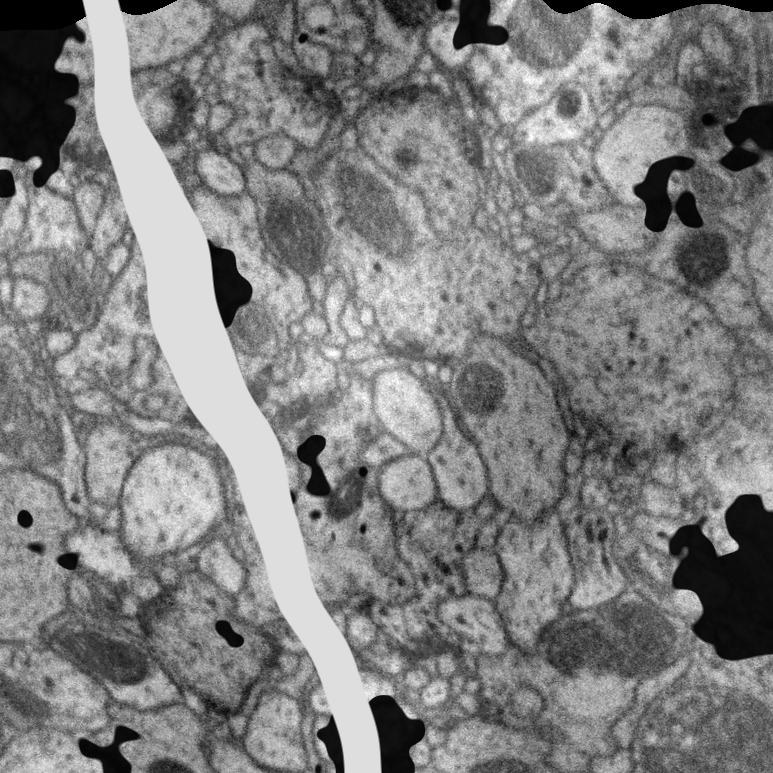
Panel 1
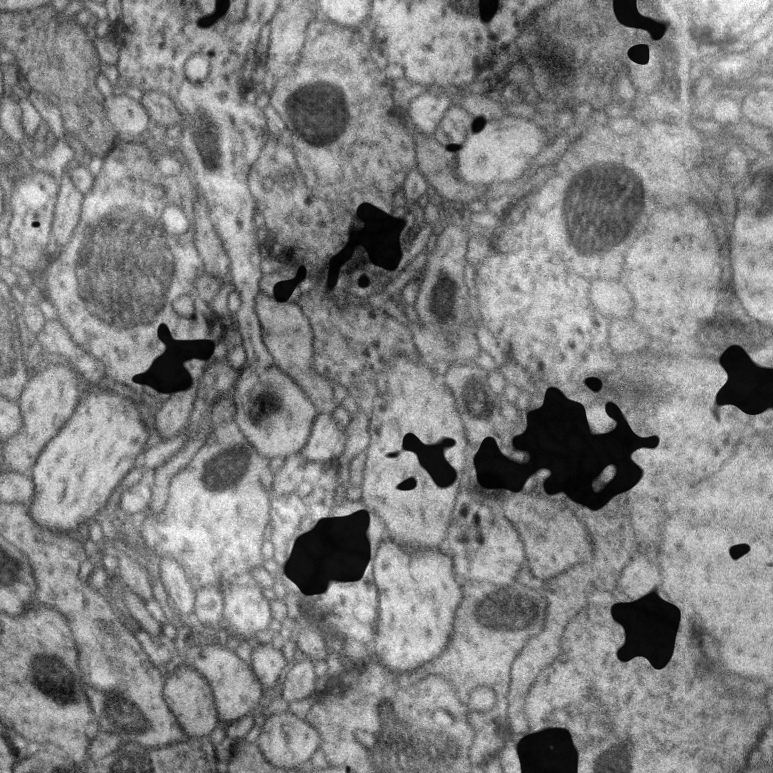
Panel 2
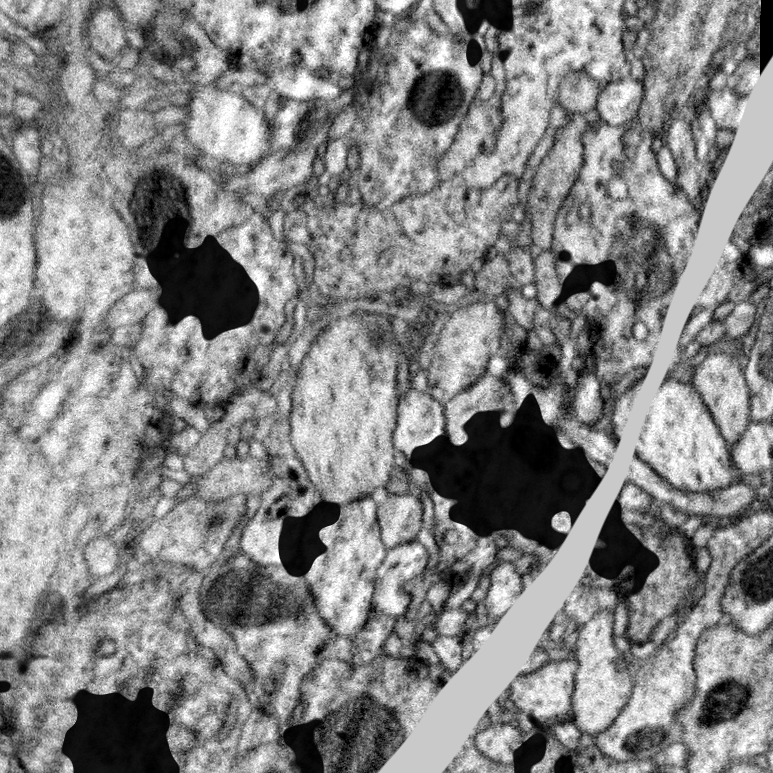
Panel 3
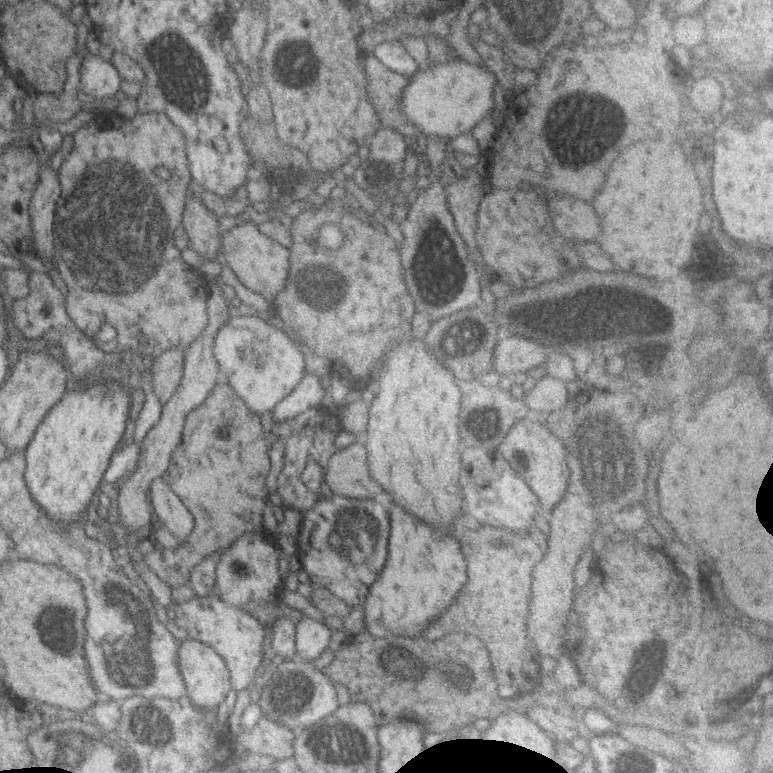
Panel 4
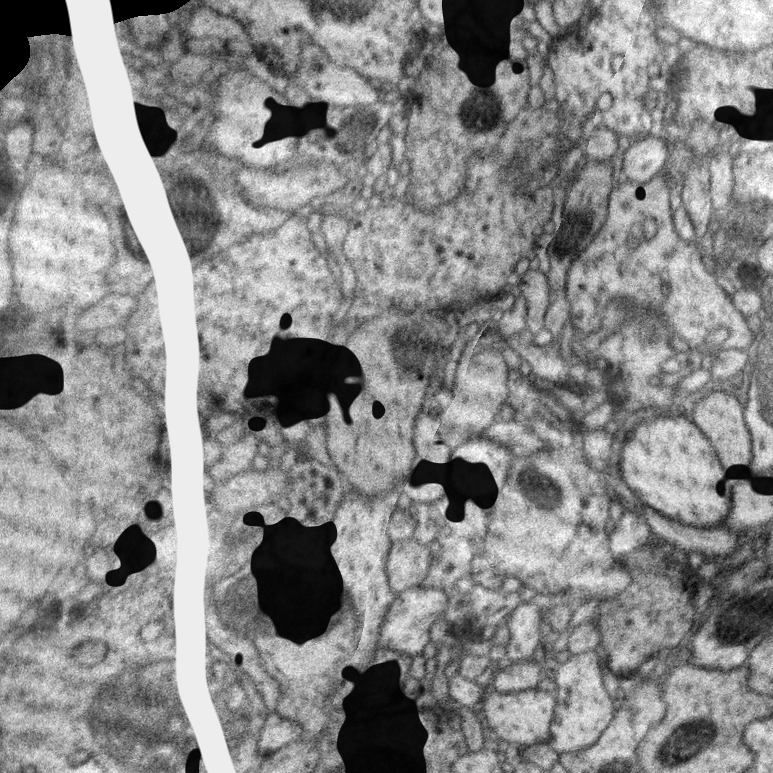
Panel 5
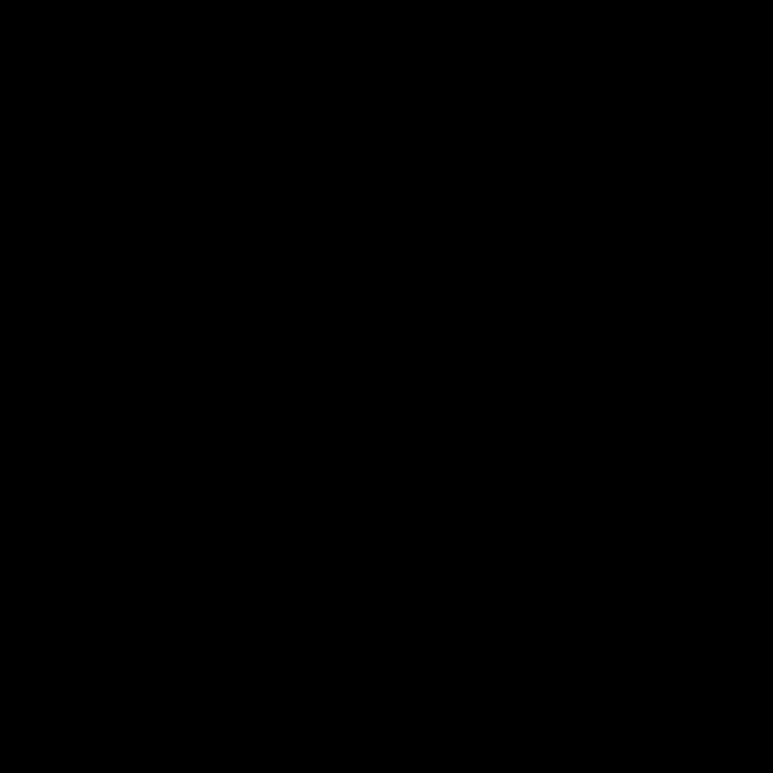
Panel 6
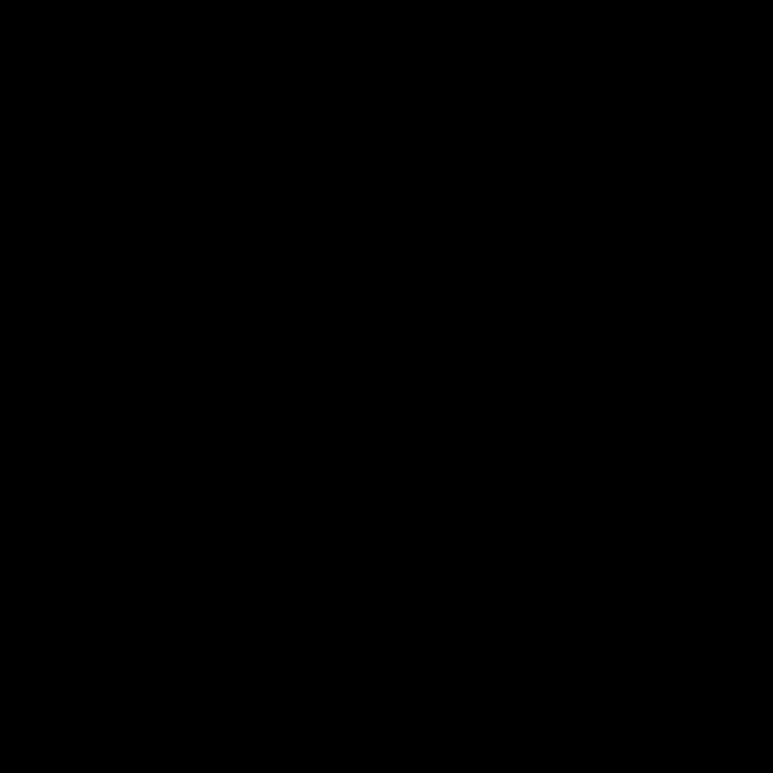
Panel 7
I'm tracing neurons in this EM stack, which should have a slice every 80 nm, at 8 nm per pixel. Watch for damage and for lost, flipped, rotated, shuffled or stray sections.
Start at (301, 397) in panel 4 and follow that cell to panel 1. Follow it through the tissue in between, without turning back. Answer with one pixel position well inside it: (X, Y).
(462, 477)

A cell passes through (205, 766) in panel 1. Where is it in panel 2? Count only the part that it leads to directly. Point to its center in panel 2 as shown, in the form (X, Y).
(36, 686)

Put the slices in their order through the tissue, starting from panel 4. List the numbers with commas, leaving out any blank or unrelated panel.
4, 2, 3, 5, 1

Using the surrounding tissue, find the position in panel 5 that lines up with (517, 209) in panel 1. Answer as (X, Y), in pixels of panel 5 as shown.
(368, 165)

